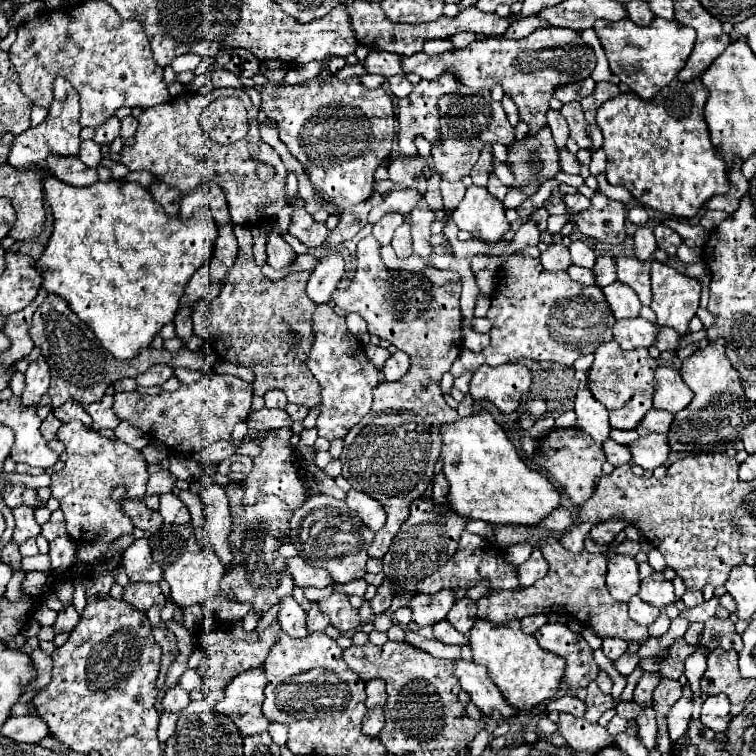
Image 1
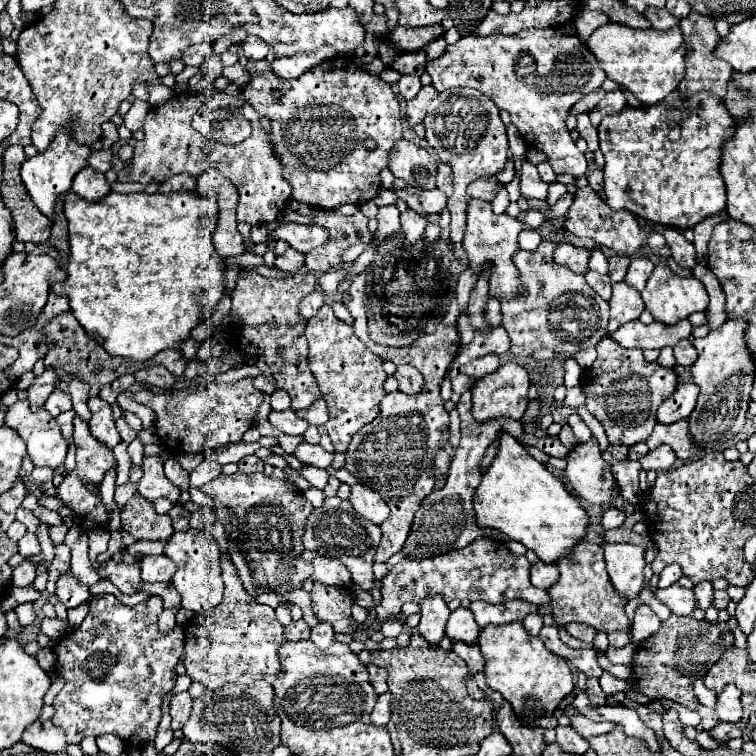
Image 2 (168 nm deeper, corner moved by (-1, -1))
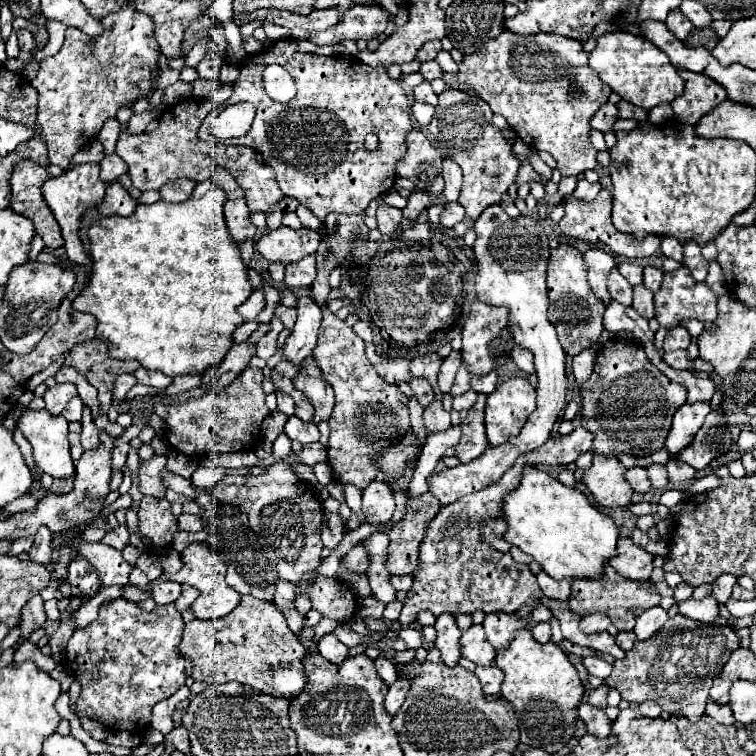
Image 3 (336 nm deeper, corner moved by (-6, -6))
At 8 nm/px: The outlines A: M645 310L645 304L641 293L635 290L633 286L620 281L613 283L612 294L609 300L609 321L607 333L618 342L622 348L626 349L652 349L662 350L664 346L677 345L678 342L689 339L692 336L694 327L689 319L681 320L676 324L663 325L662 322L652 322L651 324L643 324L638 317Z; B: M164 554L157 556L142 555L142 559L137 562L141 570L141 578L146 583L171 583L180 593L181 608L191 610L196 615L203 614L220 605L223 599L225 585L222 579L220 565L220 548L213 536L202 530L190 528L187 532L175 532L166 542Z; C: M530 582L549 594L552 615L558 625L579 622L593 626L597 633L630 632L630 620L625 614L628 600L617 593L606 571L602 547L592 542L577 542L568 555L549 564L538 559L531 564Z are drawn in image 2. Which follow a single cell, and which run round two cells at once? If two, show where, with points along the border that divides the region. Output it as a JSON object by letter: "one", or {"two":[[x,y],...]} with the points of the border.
{"A":{"two":[[638,320],[633,319],[623,323],[610,334]]},"B":{"two":[[163,554],[169,557],[175,566],[171,582]]},"C":{"two":[[556,563],[558,571],[557,580],[545,590]]}}

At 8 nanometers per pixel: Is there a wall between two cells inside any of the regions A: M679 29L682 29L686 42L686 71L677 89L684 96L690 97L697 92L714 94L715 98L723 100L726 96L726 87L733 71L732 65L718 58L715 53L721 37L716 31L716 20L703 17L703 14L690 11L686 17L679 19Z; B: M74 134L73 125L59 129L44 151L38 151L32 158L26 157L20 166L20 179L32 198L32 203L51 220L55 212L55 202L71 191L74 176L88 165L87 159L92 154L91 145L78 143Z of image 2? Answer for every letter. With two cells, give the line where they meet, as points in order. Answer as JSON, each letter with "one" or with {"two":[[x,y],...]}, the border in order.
{"A":"one","B":"one"}

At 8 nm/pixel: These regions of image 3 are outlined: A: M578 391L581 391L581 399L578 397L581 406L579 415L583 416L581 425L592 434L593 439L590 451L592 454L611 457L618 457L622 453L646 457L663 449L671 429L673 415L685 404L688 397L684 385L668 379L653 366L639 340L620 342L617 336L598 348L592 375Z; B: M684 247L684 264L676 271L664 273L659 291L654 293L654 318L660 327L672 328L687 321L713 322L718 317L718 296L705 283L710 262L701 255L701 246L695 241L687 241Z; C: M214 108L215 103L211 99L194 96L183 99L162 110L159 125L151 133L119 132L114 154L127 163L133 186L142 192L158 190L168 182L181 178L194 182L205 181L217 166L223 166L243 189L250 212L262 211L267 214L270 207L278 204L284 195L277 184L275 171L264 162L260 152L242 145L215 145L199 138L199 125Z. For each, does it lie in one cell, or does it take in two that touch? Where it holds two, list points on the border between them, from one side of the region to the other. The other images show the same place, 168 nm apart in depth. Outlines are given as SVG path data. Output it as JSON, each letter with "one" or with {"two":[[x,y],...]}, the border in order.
{"A":"one","B":{"two":[[684,263],[687,270],[697,281],[704,282]]},"C":"one"}

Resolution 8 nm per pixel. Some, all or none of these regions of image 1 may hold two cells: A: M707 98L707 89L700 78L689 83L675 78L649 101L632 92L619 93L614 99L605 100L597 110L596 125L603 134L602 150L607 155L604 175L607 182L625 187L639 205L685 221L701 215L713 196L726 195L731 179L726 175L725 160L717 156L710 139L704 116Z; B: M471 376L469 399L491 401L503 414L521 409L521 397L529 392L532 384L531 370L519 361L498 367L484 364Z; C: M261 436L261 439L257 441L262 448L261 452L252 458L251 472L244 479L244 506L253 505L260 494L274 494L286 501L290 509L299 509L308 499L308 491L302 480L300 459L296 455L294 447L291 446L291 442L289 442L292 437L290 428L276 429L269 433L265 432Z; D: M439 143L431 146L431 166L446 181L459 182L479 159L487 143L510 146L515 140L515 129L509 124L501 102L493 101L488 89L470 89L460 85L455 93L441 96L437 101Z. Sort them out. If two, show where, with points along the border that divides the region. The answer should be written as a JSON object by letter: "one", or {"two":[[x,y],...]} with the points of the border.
{"A":"one","B":"one","C":"one","D":"one"}

